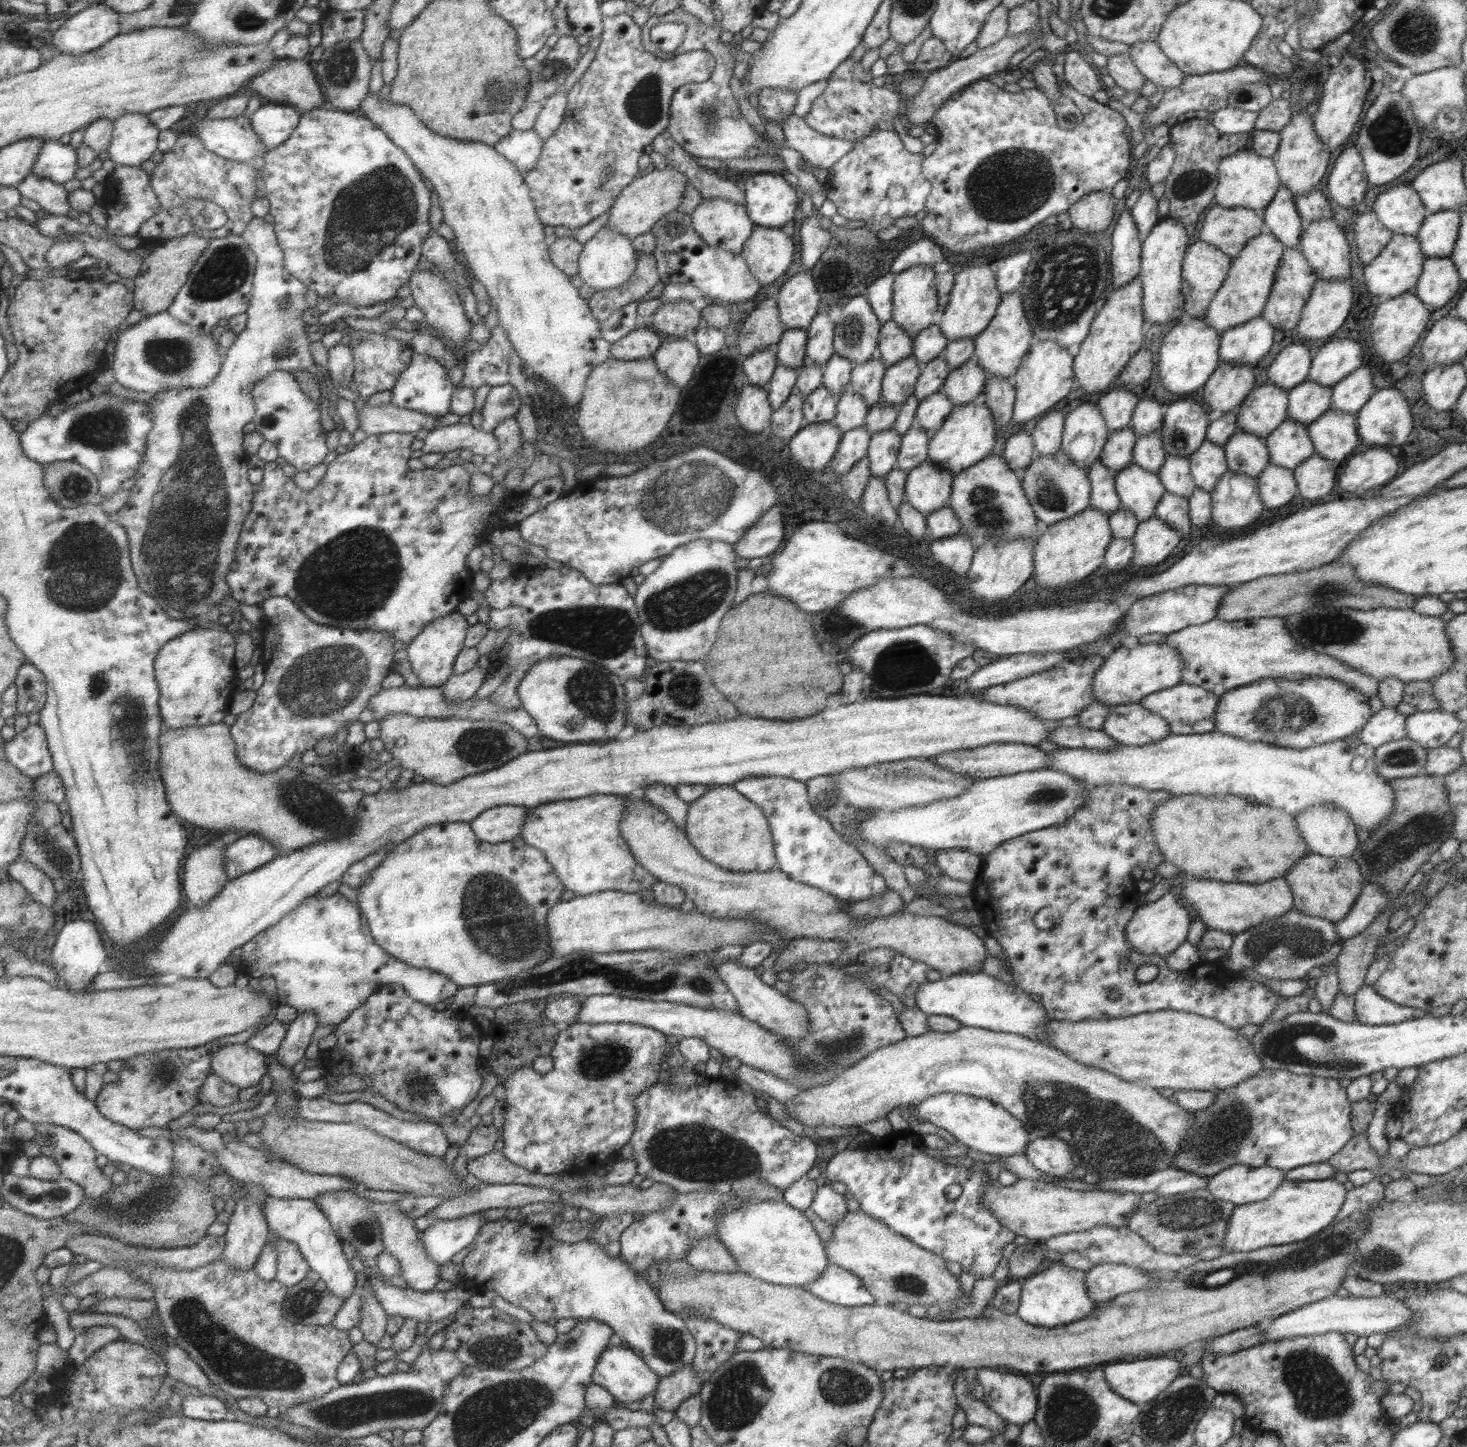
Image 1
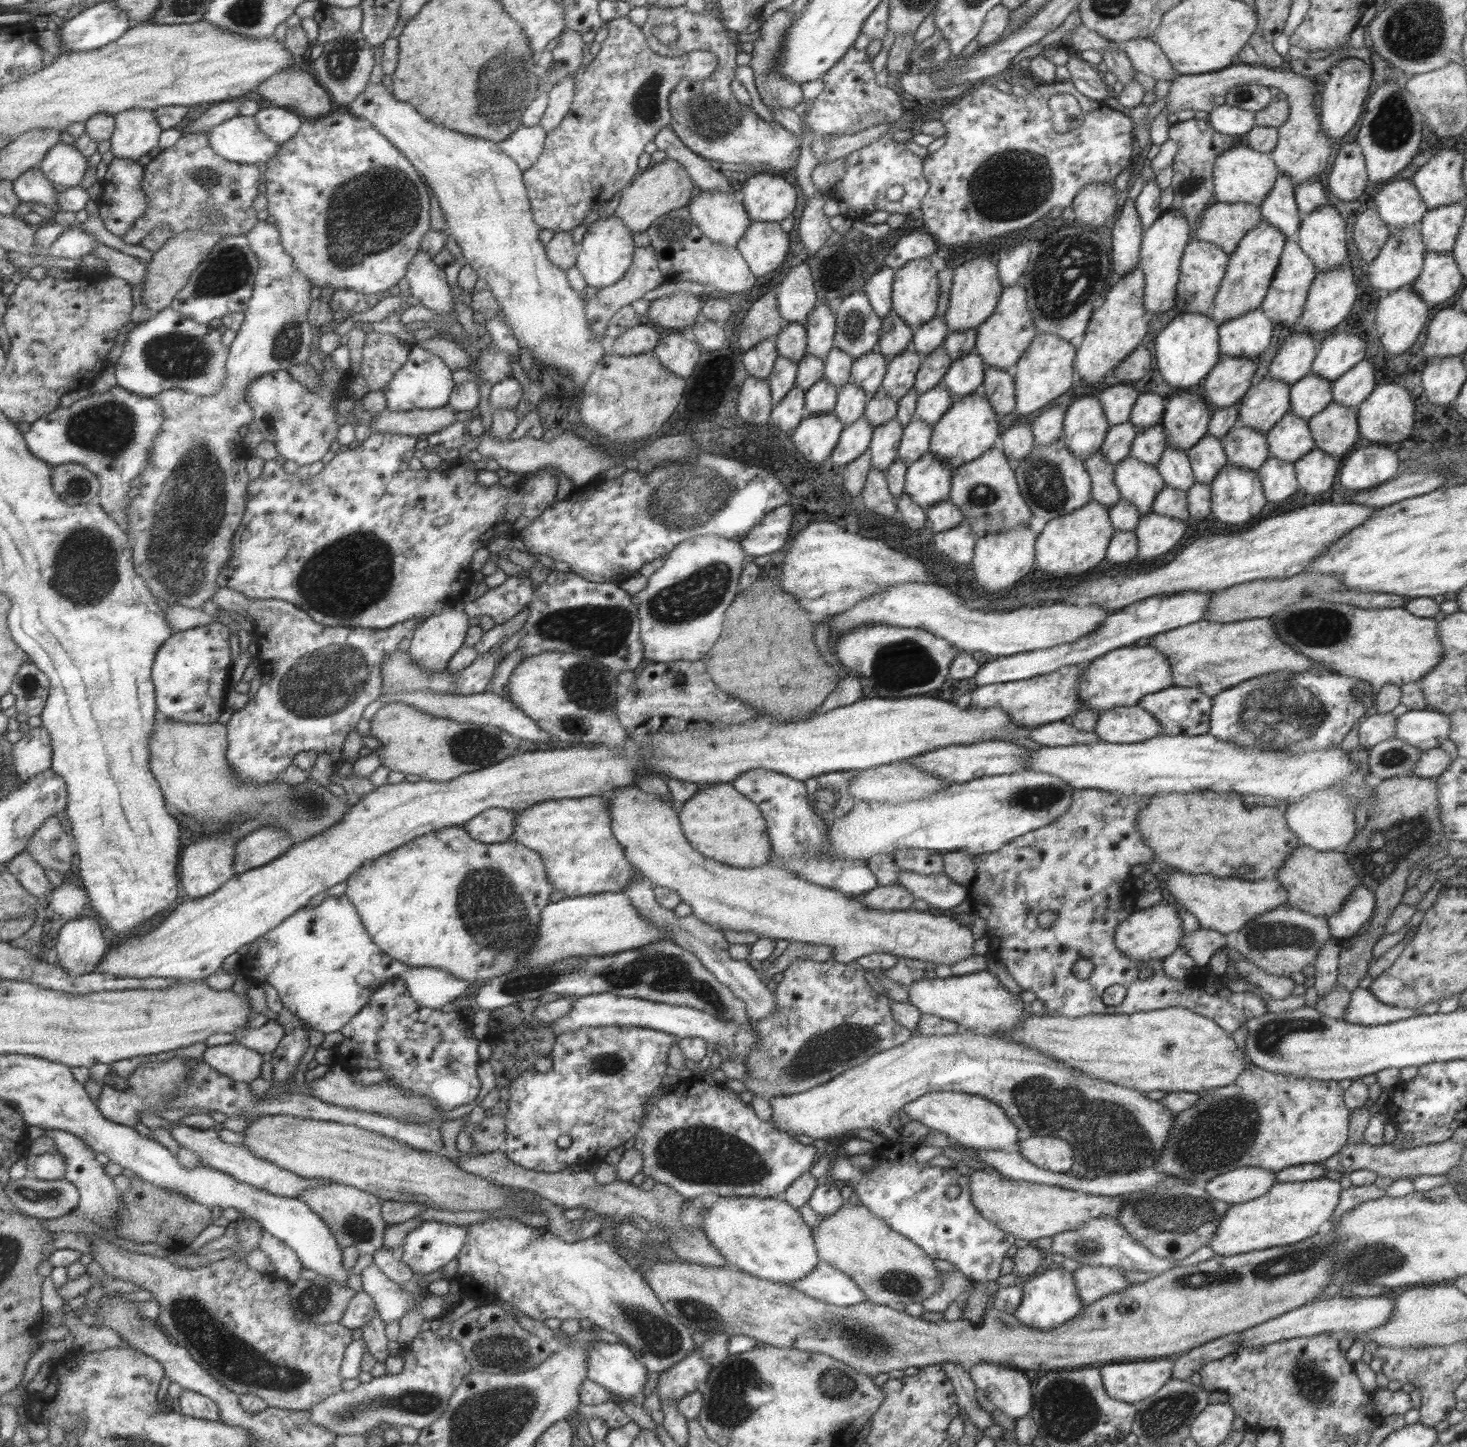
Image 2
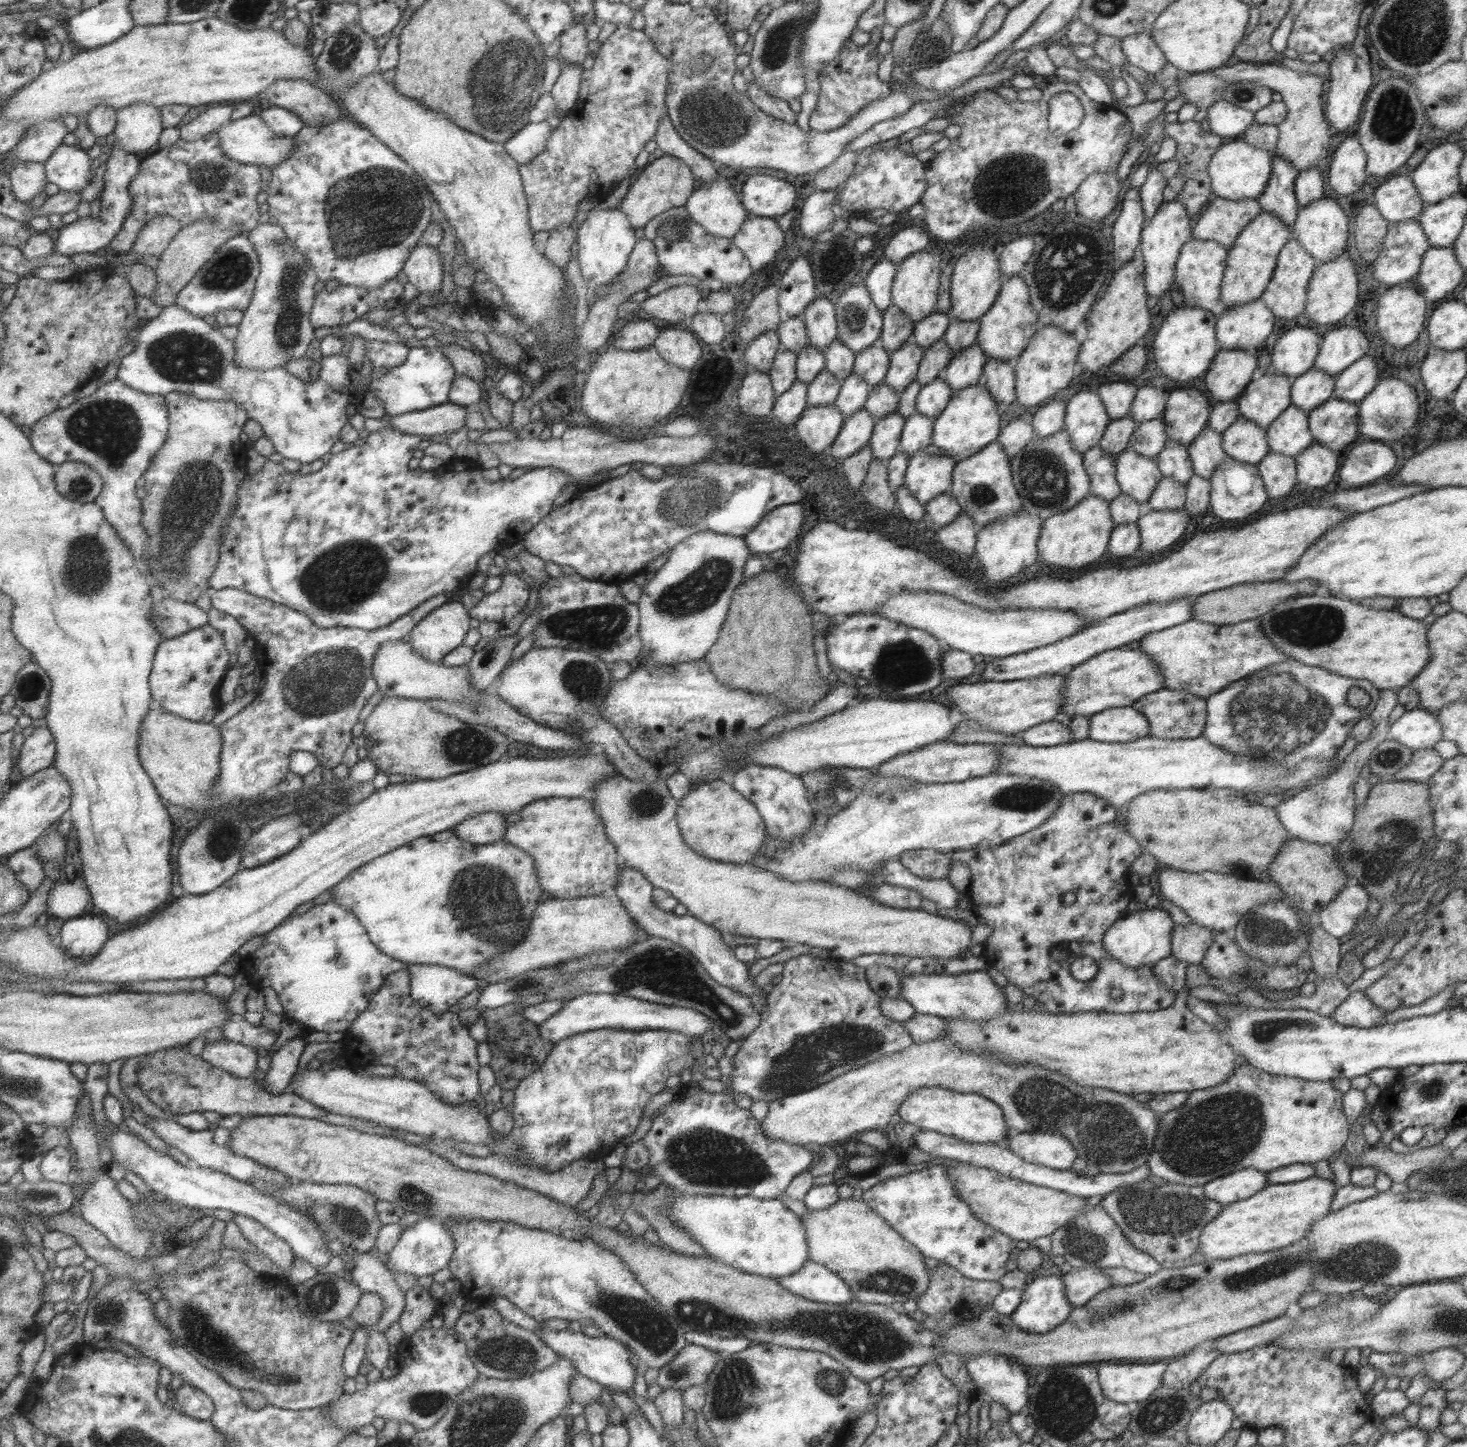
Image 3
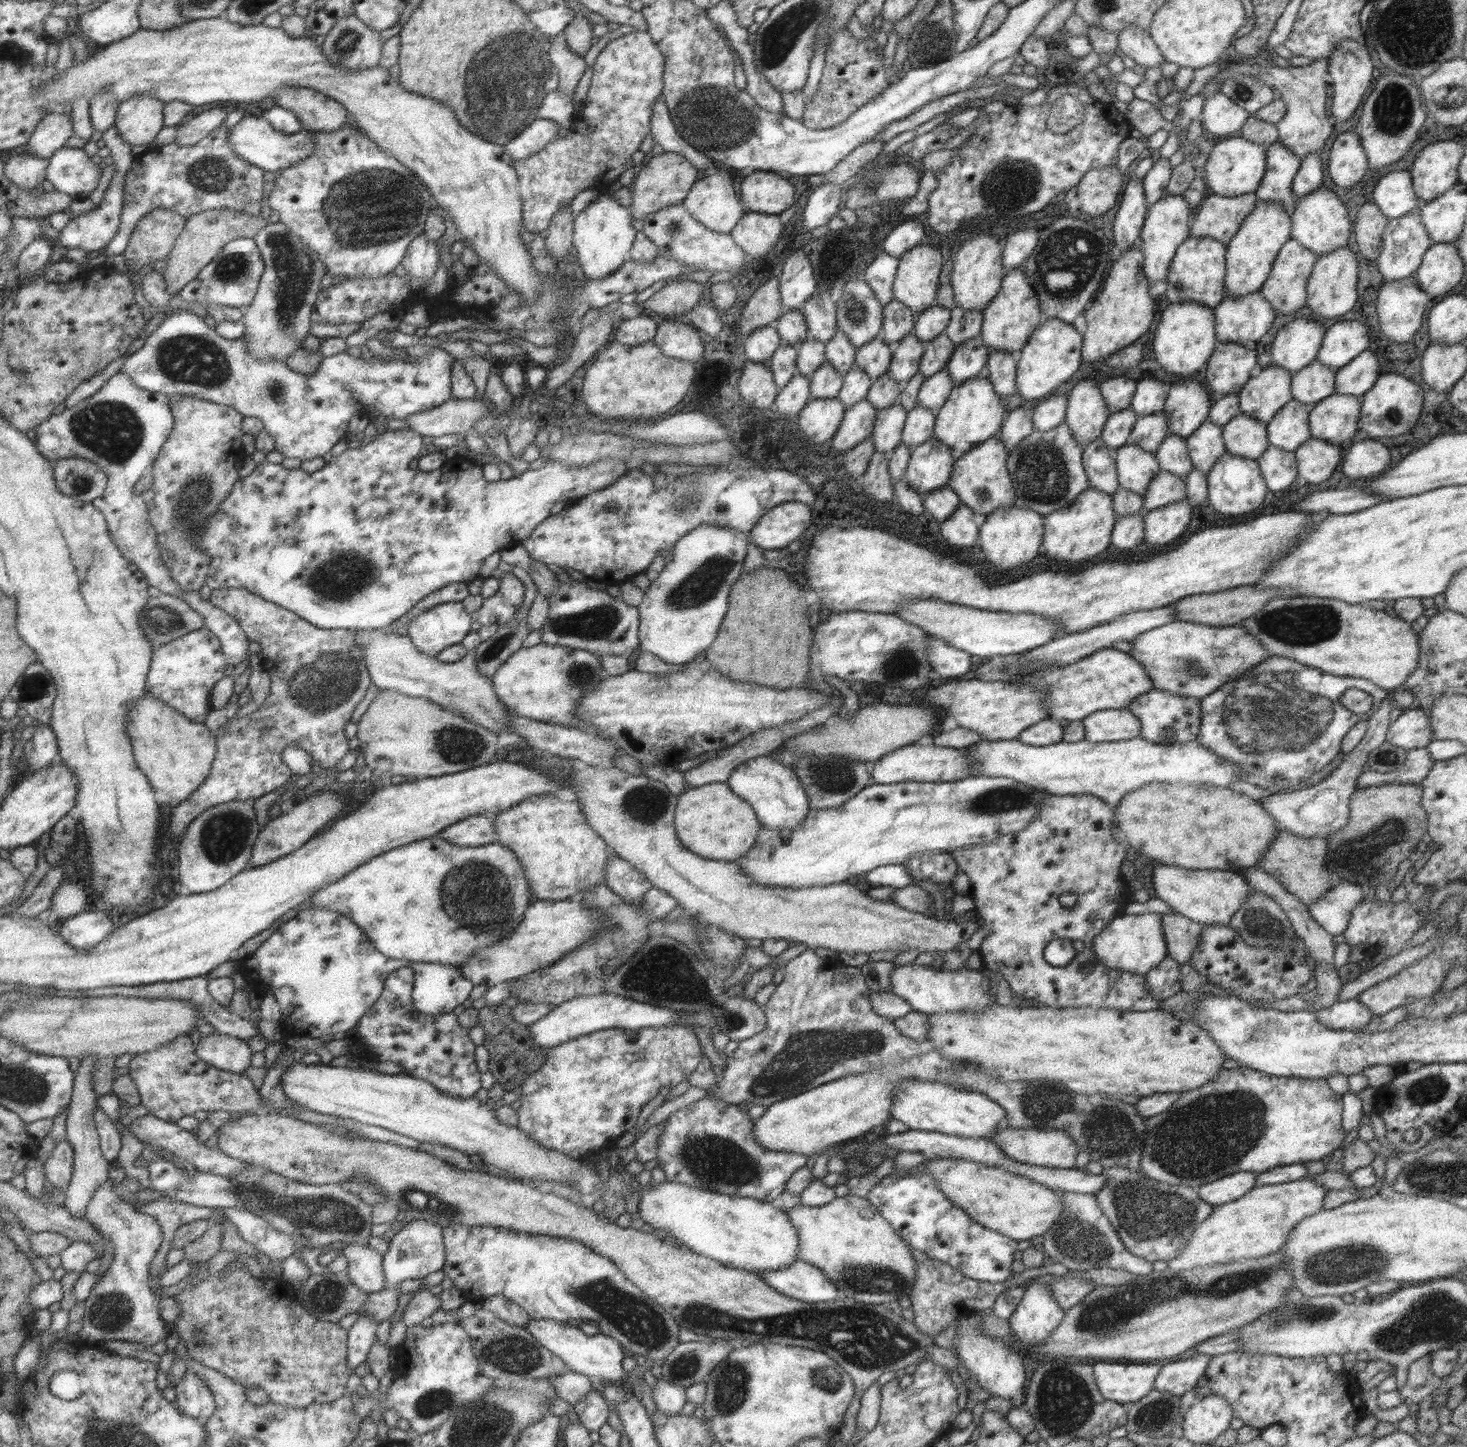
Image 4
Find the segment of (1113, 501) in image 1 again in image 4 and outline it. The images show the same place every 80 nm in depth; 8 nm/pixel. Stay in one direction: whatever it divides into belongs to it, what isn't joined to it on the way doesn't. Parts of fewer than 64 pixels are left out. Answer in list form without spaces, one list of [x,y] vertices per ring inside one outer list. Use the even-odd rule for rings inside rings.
[[[1100,436],[1082,447],[1082,465],[1090,486],[1111,496],[1119,487],[1115,453],[1116,448],[1108,447]]]

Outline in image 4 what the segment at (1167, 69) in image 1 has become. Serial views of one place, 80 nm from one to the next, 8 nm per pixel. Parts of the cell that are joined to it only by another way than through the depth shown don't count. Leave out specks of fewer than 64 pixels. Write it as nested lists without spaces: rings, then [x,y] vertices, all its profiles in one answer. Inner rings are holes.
[[[1129,25],[1117,33],[1120,54],[1131,58],[1135,64],[1149,69],[1157,68],[1164,62],[1157,45],[1151,40],[1148,29]]]

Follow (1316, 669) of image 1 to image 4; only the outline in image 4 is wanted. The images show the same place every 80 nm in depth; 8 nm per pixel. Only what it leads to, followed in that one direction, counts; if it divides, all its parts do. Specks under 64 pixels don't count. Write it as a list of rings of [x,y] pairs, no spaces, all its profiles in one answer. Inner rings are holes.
[[[1173,620],[1134,636],[1130,644],[1131,649],[1128,651],[1128,655],[1142,666],[1142,670],[1150,678],[1153,688],[1197,699],[1205,698],[1224,682],[1235,679],[1241,672],[1248,671],[1265,657],[1271,657],[1271,654],[1267,654],[1266,650],[1250,634],[1245,632],[1240,623],[1213,627]]]

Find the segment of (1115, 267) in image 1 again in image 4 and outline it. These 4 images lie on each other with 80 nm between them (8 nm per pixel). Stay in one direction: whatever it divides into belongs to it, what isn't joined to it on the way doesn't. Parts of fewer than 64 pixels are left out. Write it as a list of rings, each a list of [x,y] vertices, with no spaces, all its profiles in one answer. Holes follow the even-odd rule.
[[[1132,178],[1121,194],[1119,207],[1113,220],[1113,244],[1116,244],[1121,254],[1127,252],[1133,240],[1140,234],[1148,204],[1145,200],[1142,179]]]

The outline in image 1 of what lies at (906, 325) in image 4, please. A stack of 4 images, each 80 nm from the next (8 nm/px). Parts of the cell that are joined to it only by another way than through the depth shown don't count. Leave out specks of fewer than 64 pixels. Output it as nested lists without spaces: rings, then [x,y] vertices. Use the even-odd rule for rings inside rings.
[[[887,320],[880,326],[877,350],[879,350],[879,359],[885,366],[895,364],[898,360],[911,355],[912,338],[909,334],[905,334],[905,330],[897,328],[893,320]]]

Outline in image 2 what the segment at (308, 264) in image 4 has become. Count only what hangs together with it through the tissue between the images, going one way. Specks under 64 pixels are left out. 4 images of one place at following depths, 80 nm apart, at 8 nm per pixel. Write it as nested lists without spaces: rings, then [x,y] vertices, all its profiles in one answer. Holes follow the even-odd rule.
[[[259,221],[257,226],[246,235],[249,239],[252,249],[257,254],[258,260],[260,261],[260,272],[256,277],[256,288],[254,289],[254,296],[250,301],[248,309],[244,312],[246,315],[245,324],[243,328],[238,332],[236,340],[229,347],[230,357],[228,362],[228,382],[223,387],[223,391],[219,395],[199,397],[195,393],[186,392],[181,389],[172,389],[164,391],[155,397],[155,400],[161,404],[161,408],[164,409],[164,430],[160,432],[160,436],[156,440],[156,448],[152,452],[152,456],[149,459],[148,467],[142,472],[139,477],[137,485],[141,489],[141,493],[132,499],[132,504],[129,507],[130,514],[130,536],[134,540],[134,560],[136,562],[136,568],[140,575],[147,581],[149,588],[153,591],[153,594],[166,602],[166,604],[182,604],[193,608],[200,608],[203,606],[203,602],[212,600],[213,595],[220,589],[217,584],[217,577],[220,575],[220,570],[224,569],[225,563],[228,563],[231,558],[231,547],[233,544],[233,534],[242,525],[245,511],[247,510],[247,493],[249,479],[249,472],[247,472],[247,460],[251,458],[254,451],[250,450],[246,446],[243,436],[241,436],[241,428],[243,426],[251,426],[254,422],[255,411],[251,409],[249,403],[247,403],[247,388],[255,380],[259,379],[265,373],[286,370],[293,365],[306,363],[307,357],[309,356],[309,349],[311,345],[311,329],[313,328],[308,321],[308,308],[312,305],[311,296],[309,291],[312,288],[312,284],[309,284],[309,280],[293,266],[293,260],[291,256],[284,251],[280,232],[275,224]]]

